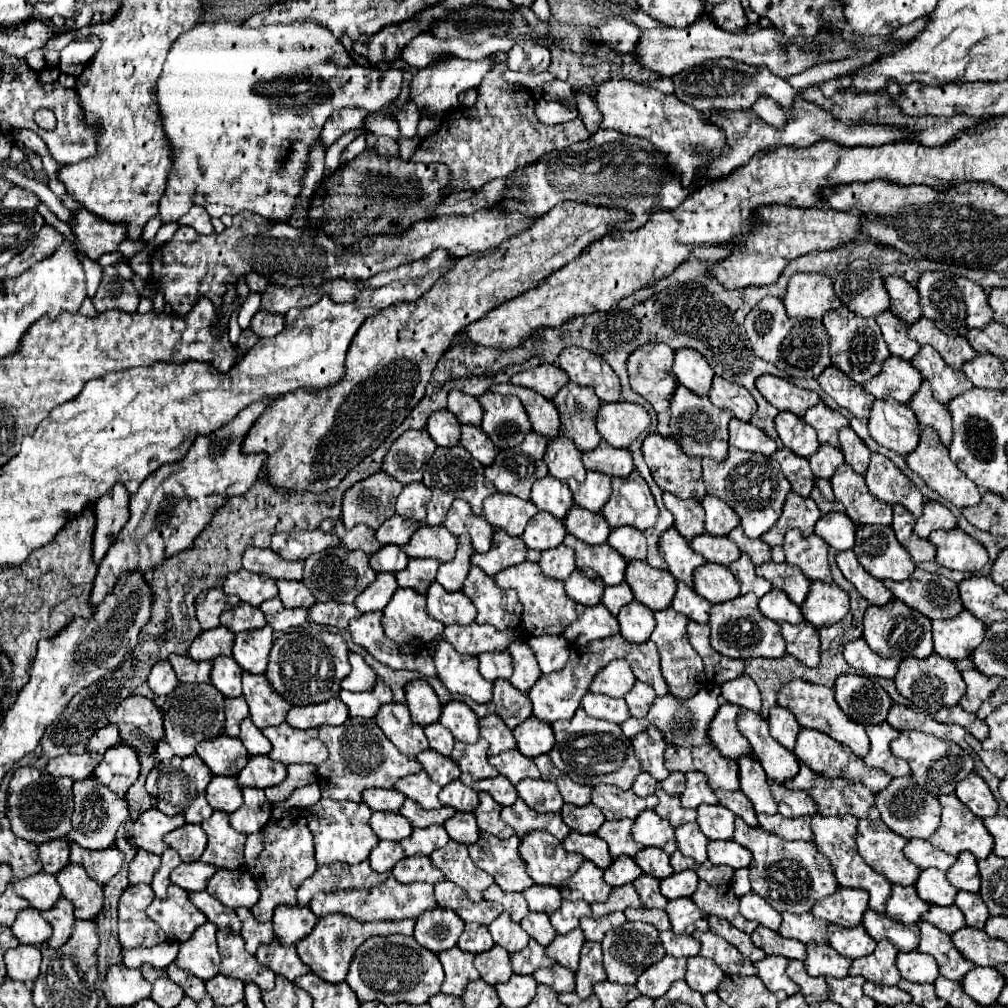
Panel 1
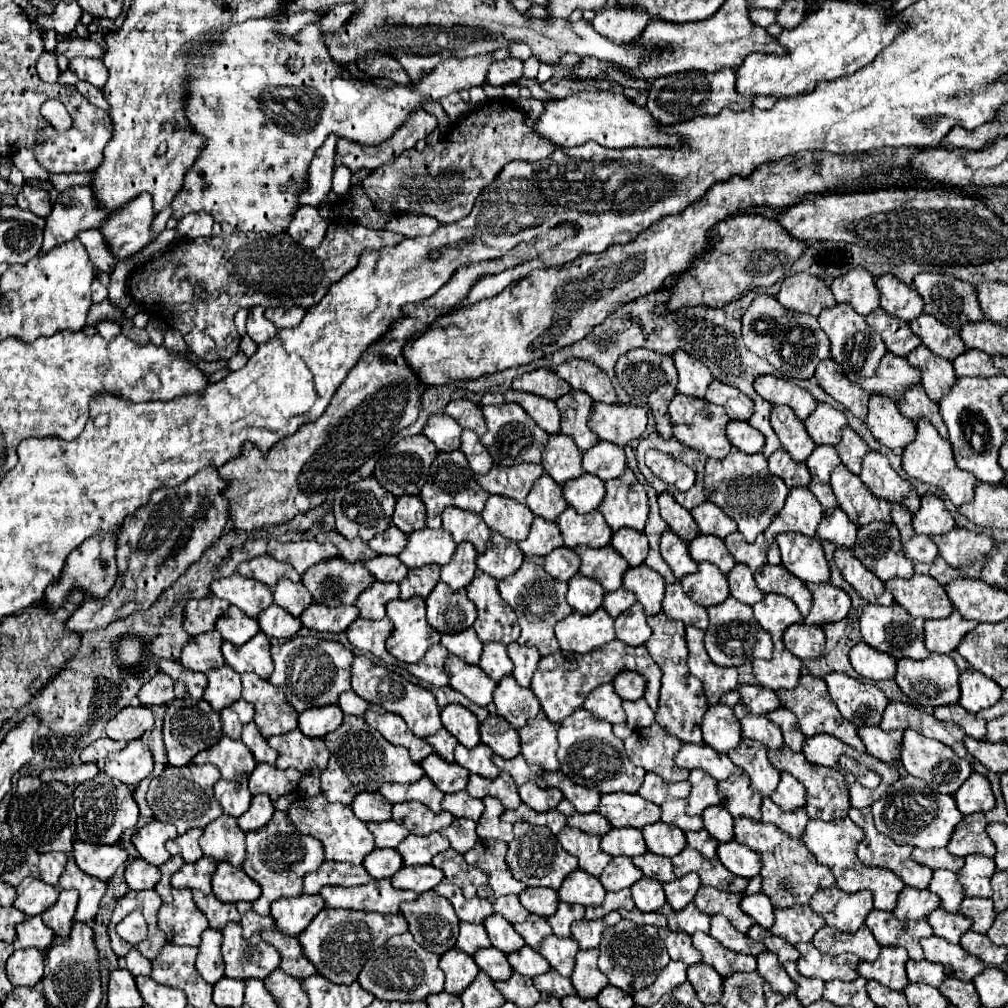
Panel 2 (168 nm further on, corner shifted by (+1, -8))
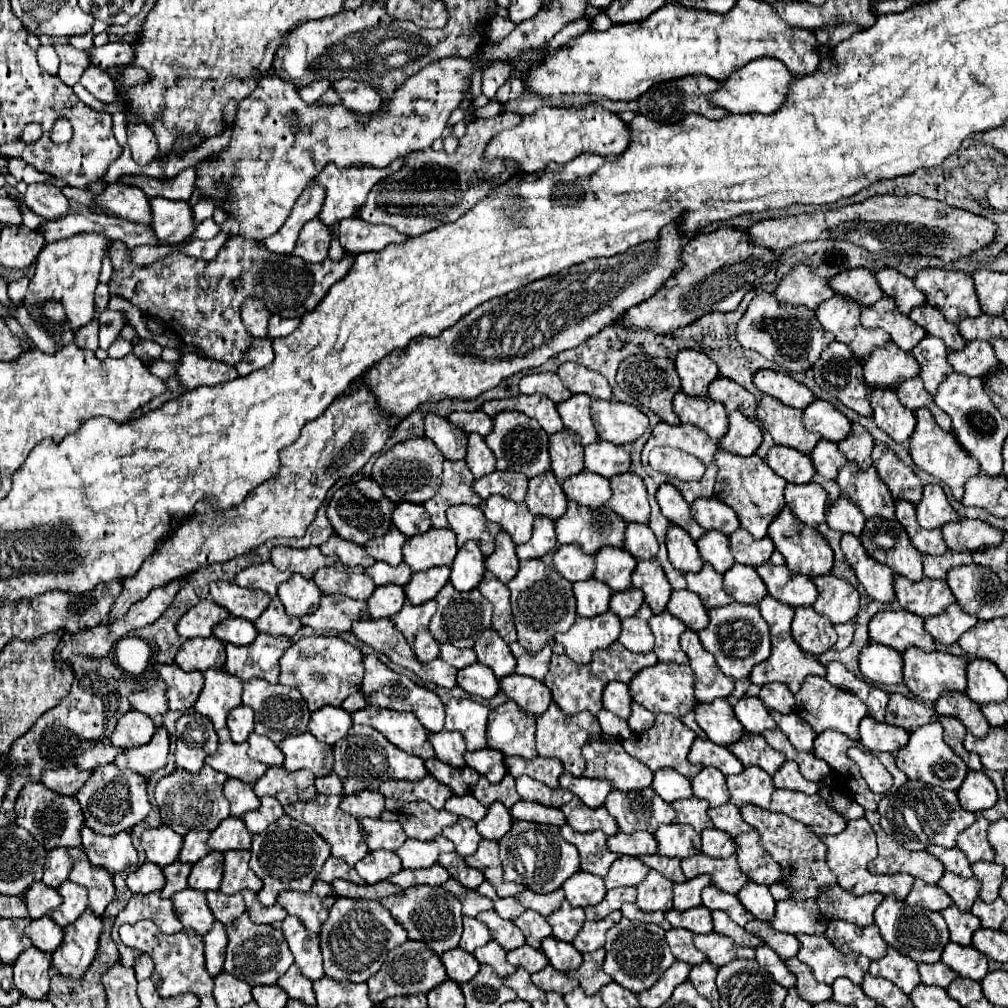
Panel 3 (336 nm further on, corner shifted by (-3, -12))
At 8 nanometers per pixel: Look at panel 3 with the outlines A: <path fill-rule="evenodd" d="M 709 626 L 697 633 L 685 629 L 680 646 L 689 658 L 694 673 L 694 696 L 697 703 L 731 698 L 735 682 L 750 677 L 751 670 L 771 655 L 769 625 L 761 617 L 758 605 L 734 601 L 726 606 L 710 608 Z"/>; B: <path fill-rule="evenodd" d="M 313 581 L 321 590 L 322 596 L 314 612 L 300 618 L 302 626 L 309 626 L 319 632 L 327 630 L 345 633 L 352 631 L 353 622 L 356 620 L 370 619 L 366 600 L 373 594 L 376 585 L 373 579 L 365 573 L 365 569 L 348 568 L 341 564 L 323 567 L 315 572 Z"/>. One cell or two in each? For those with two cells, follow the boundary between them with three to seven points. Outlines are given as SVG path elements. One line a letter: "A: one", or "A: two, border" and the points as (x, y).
A: two, border (698, 633), (700, 643), (712, 655), (716, 666), (735, 681)
B: two, border (322, 595), (342, 594), (353, 599), (365, 601)

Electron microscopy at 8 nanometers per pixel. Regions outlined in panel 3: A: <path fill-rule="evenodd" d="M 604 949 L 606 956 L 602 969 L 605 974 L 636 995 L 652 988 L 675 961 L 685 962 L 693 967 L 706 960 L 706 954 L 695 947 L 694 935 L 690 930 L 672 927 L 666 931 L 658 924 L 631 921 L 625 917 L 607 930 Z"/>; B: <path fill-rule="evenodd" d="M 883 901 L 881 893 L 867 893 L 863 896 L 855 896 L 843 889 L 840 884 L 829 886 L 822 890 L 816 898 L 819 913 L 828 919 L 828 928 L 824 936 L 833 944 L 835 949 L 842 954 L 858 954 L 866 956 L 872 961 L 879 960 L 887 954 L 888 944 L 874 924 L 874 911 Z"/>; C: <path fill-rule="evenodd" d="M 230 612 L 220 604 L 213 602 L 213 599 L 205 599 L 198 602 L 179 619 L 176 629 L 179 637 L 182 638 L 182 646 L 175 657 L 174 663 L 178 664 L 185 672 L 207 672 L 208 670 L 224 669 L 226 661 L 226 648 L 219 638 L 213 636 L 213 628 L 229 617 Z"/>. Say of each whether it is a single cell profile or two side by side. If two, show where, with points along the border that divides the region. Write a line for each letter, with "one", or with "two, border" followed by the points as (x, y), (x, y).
A: two, border (666, 931), (665, 941), (676, 960)
B: two, border (828, 921), (843, 919), (850, 921), (858, 927), (873, 924)
C: two, border (212, 635), (191, 637), (183, 640)

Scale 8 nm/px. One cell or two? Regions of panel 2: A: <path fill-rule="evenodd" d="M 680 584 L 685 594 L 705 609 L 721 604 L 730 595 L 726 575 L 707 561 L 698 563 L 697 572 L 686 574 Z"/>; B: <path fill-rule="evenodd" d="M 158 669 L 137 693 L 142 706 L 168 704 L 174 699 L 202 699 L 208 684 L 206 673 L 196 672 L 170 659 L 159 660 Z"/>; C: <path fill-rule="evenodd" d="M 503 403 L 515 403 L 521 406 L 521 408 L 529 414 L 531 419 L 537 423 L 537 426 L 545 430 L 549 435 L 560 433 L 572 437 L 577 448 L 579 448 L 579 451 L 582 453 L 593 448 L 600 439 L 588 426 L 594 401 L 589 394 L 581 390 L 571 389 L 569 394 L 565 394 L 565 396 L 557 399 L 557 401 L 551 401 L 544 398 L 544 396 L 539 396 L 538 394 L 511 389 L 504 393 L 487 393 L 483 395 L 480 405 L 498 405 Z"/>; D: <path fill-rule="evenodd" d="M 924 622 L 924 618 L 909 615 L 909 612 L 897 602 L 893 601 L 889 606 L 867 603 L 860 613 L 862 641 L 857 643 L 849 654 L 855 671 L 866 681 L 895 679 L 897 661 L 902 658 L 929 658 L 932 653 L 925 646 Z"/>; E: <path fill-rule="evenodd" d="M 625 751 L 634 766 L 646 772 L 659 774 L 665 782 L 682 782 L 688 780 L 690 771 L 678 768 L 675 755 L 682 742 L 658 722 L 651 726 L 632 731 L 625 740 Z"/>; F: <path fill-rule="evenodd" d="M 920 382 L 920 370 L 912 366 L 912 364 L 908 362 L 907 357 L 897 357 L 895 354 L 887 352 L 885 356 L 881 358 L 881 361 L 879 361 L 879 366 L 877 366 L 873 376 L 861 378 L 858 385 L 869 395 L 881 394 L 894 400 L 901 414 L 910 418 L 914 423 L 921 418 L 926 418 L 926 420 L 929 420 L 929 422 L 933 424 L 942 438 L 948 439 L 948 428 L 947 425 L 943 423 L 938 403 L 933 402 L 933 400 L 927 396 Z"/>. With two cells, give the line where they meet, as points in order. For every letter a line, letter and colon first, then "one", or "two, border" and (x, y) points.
A: one
B: two, border (158, 670), (166, 673), (172, 680), (174, 698)
C: two, border (556, 401), (556, 408), (559, 412), (560, 432)
D: two, border (862, 641), (865, 641), (873, 648), (892, 655), (898, 660)
E: one
F: two, border (919, 383), (911, 385), (898, 398), (897, 402)

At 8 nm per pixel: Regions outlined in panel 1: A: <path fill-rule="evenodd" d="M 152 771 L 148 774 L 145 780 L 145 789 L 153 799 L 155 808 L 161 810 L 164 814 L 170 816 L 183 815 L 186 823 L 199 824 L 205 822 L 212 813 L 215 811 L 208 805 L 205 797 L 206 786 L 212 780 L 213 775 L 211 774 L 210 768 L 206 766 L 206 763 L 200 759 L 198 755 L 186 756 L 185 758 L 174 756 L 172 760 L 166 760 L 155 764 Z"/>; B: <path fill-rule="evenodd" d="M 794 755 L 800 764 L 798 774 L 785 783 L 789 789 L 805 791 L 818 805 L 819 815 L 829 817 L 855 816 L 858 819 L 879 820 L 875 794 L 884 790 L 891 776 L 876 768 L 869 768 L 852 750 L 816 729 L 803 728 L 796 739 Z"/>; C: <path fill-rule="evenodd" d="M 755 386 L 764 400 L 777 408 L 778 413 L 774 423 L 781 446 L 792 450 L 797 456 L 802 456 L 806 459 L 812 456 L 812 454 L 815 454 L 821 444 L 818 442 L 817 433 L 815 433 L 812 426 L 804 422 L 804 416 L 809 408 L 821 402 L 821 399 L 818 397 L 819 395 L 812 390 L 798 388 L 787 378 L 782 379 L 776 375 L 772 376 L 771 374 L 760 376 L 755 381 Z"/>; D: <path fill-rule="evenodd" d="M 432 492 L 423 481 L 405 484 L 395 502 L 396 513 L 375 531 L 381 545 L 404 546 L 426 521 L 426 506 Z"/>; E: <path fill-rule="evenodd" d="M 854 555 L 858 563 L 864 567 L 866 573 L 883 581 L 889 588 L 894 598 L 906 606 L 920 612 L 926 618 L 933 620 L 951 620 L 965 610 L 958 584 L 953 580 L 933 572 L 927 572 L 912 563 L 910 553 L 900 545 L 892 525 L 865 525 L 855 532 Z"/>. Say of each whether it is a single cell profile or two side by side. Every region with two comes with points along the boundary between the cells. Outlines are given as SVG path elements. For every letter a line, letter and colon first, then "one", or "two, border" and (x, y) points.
A: one
B: two, border (801, 763), (826, 777), (843, 777), (861, 783), (874, 794)
C: two, border (778, 412), (780, 410), (791, 411), (803, 419)
D: two, border (396, 513), (410, 519), (423, 523)
E: two, border (916, 566), (911, 574), (904, 579), (899, 581), (885, 579), (883, 581)

